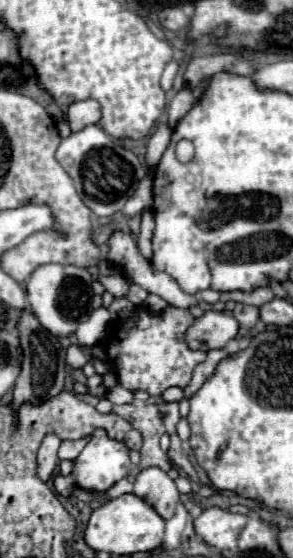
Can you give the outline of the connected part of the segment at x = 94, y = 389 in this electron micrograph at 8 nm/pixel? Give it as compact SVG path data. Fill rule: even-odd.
M93 374L93 376L87 380L87 388L89 388L89 394L95 394L95 396L101 396L101 394L105 394L103 378L101 378L99 374Z

